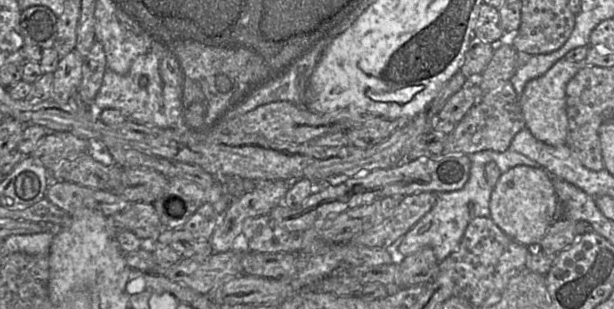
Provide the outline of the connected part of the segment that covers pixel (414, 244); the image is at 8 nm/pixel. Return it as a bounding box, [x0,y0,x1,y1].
[398,149,541,262]

